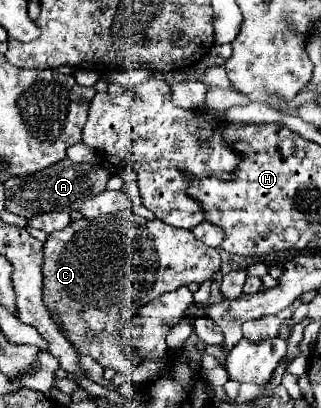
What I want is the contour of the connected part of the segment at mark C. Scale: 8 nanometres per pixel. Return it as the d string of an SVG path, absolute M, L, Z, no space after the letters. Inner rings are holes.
M117 211L113 215L73 221L67 229L49 235L43 245L43 303L47 305L49 313L53 313L55 321L65 329L67 339L79 353L93 357L103 367L131 375L141 365L141 361L119 337L123 327L133 321L139 307L193 281L203 283L213 273L217 273L219 267L219 251L195 239L187 229L175 229L159 219L145 221L141 225L137 213Z

